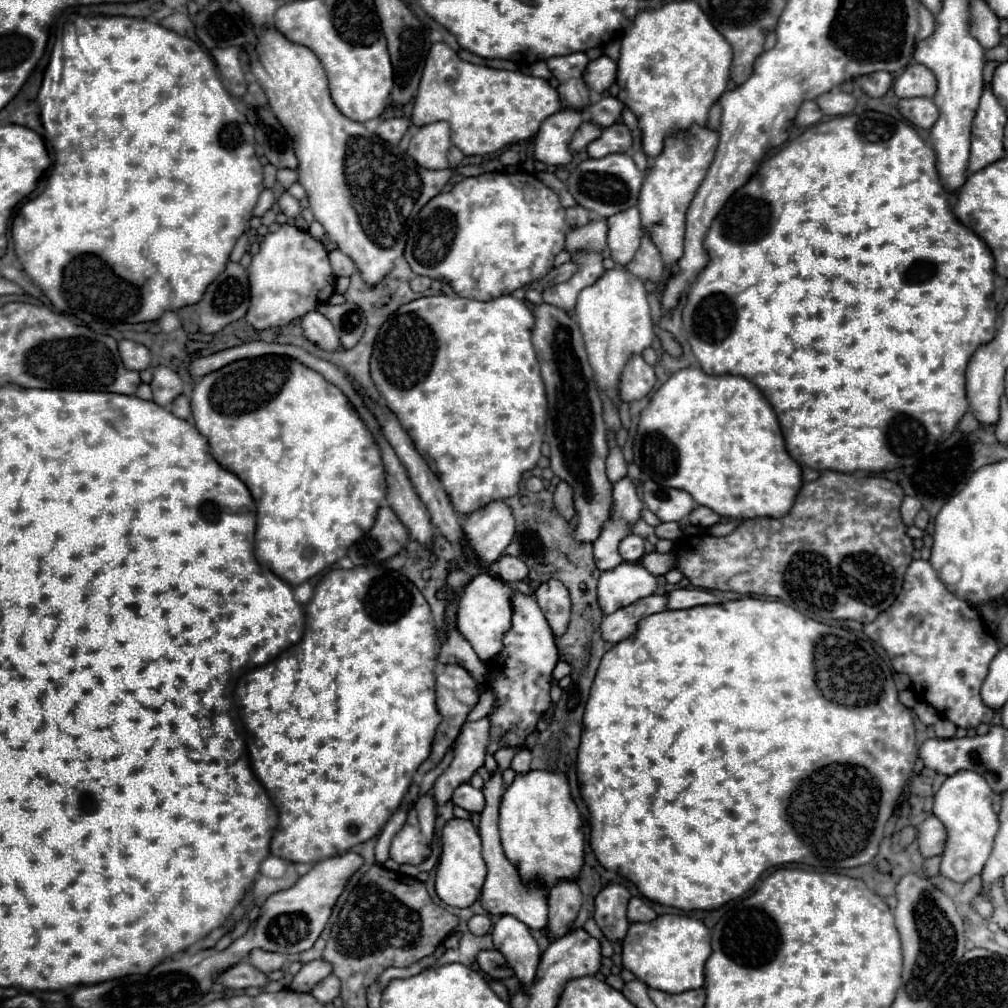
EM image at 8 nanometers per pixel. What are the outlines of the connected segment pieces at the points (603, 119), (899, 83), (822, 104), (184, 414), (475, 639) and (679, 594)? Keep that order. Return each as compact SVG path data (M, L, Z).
M603 97L601 101L597 101L597 103L593 103L589 107L591 121L597 123L597 125L601 125L601 127L609 127L609 125L613 125L613 123L619 121L623 107L625 105L617 97Z
M911 63L895 79L893 91L897 97L933 97L937 91L937 79L927 67Z
M829 91L825 95L819 95L815 101L817 101L819 109L831 117L833 115L847 115L855 109L855 97L849 93L843 93L843 91Z
M179 395L173 405L171 405L171 413L185 419L185 421L191 421L191 405L189 405L189 399L185 395Z
M485 573L473 577L461 593L457 607L457 631L471 643L481 661L495 659L503 649L501 639L511 629L511 593L513 587L509 583L503 583L501 579L495 579Z
M675 589L669 593L667 609L691 609L697 605L713 605L719 603L711 591L705 589Z

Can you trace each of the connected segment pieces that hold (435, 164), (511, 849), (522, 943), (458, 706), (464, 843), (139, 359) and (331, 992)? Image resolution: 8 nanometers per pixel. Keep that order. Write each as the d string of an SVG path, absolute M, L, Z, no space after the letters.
M443 121L421 127L411 143L407 153L427 169L445 169L445 155L451 147L451 131Z
M517 773L501 797L499 831L503 851L525 881L543 877L545 885L551 887L559 879L579 879L585 845L581 825L581 815L571 797L565 773Z
M501 915L491 935L495 949L505 955L507 963L515 969L515 975L521 985L531 985L539 965L539 947L529 927L513 915Z
M445 665L445 671L437 677L437 709L443 715L443 721L437 727L433 751L429 759L423 761L419 767L421 775L425 775L429 769L433 769L443 759L445 751L457 739L467 713L473 709L471 705L457 699L457 691L461 689L477 691L477 683L461 665Z
M451 819L441 833L441 855L436 868L437 895L451 907L471 907L485 883L487 867L481 855L479 831L467 819Z
M119 341L119 353L121 353L121 359L123 359L123 365L127 369L133 369L133 371L143 371L151 365L151 353L145 345L141 343L135 343L135 341Z
M329 975L327 979L319 981L319 983L313 987L311 995L313 995L319 1003L331 1003L331 1001L339 995L339 991L341 991L339 979L337 979L335 975Z

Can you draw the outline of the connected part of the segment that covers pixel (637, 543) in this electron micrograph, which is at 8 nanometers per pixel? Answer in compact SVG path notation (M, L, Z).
M629 533L621 543L619 543L619 553L625 561L639 561L643 555L645 555L645 549L643 549L643 537L639 535L633 535Z

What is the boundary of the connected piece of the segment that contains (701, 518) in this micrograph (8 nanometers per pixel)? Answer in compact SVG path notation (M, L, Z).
M695 507L689 515L689 523L695 525L695 527L703 527L703 529L719 523L719 519L721 517L715 511L711 511L709 507Z

